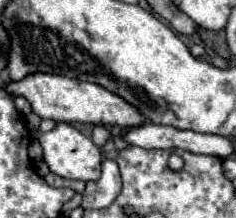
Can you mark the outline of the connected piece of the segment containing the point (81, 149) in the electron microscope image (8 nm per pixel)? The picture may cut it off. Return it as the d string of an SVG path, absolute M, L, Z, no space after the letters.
M57 123L55 129L51 129L47 133L33 131L33 137L41 143L45 163L49 165L49 169L53 173L57 173L65 179L79 179L79 181L85 181L85 183L99 179L99 175L101 175L101 151L89 137L85 137L73 125Z

